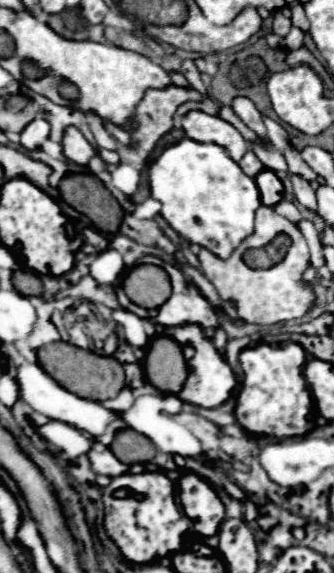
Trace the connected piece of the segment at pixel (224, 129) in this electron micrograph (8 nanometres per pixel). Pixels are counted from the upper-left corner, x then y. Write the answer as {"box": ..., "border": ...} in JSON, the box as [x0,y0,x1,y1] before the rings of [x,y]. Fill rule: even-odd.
{"box":[183,112,247,162],"border":[[[187,112],[183,116],[183,130],[187,138],[195,142],[213,142],[219,144],[221,148],[227,150],[227,154],[239,162],[243,154],[247,152],[247,142],[245,138],[225,120],[219,116],[211,116],[205,112]]]}

